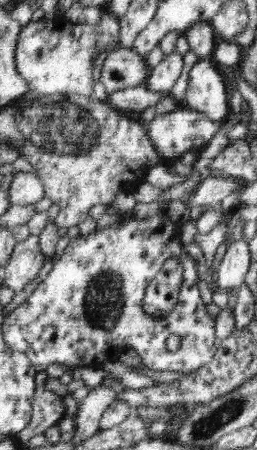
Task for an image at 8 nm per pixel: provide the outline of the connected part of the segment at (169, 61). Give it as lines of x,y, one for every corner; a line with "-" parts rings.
175,49
169,55
163,56
160,64
147,77
145,85
153,92
165,94
171,91
181,71
183,71
183,55

